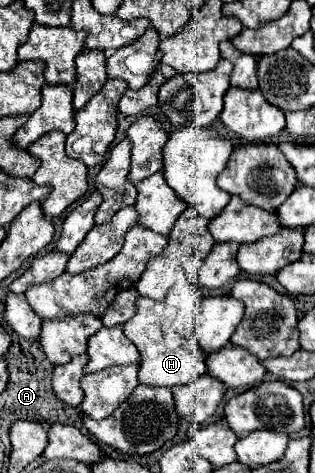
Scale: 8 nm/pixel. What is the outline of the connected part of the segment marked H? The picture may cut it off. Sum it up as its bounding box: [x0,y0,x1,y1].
[124,281,206,389]

